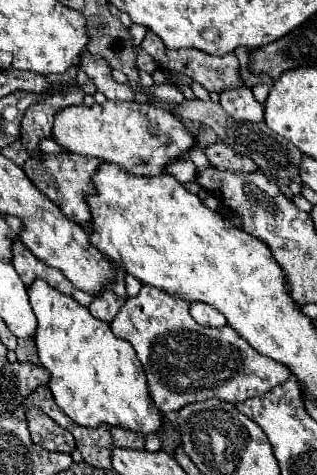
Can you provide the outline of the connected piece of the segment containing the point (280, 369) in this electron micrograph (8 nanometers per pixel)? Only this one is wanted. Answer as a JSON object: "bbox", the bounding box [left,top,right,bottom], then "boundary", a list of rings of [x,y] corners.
{"bbox":[111,286,291,414],"boundary":[[[143,286],[135,298],[127,298],[113,318],[111,330],[135,348],[147,376],[151,400],[163,414],[173,414],[187,404],[211,398],[239,404],[291,378],[289,366],[257,354],[231,326],[201,326],[189,314],[187,300],[151,286]]]}

